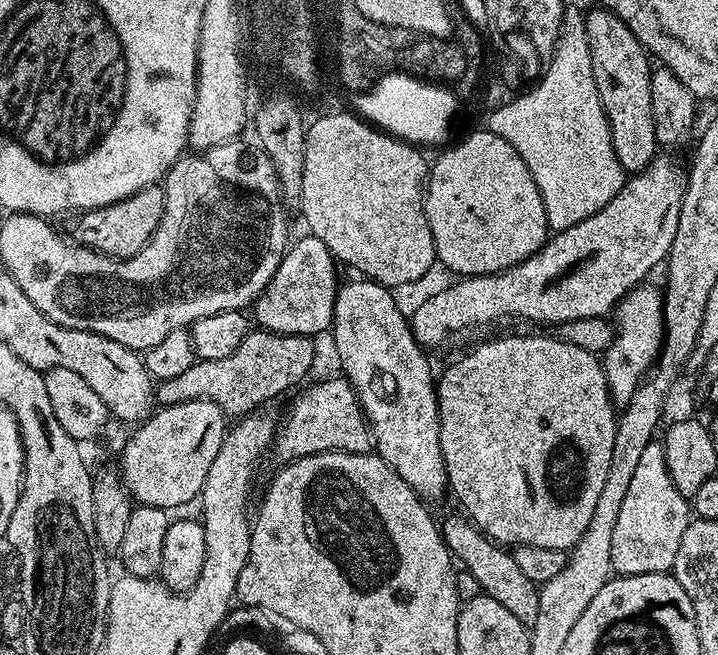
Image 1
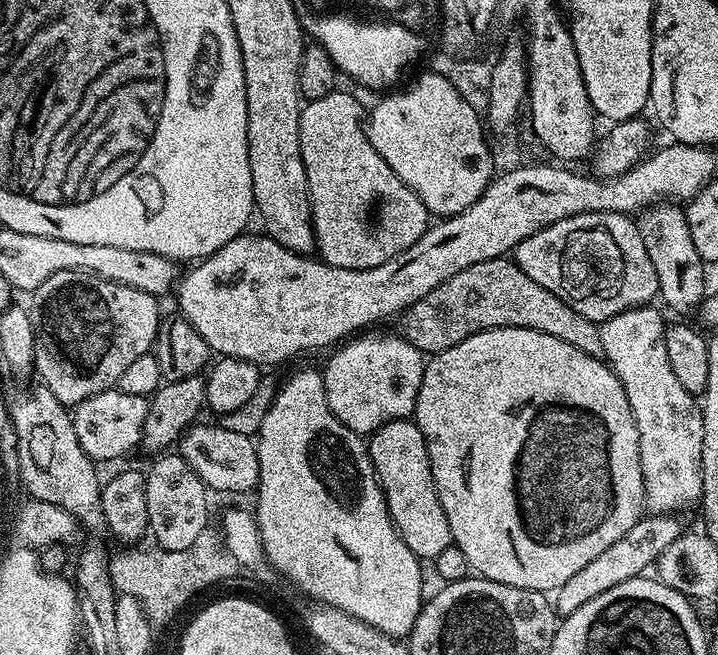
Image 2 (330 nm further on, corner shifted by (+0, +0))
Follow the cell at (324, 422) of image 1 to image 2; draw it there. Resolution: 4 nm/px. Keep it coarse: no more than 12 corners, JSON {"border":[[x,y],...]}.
{"border":[[360,334],[322,368],[332,413],[371,434],[415,413],[425,353]]}

